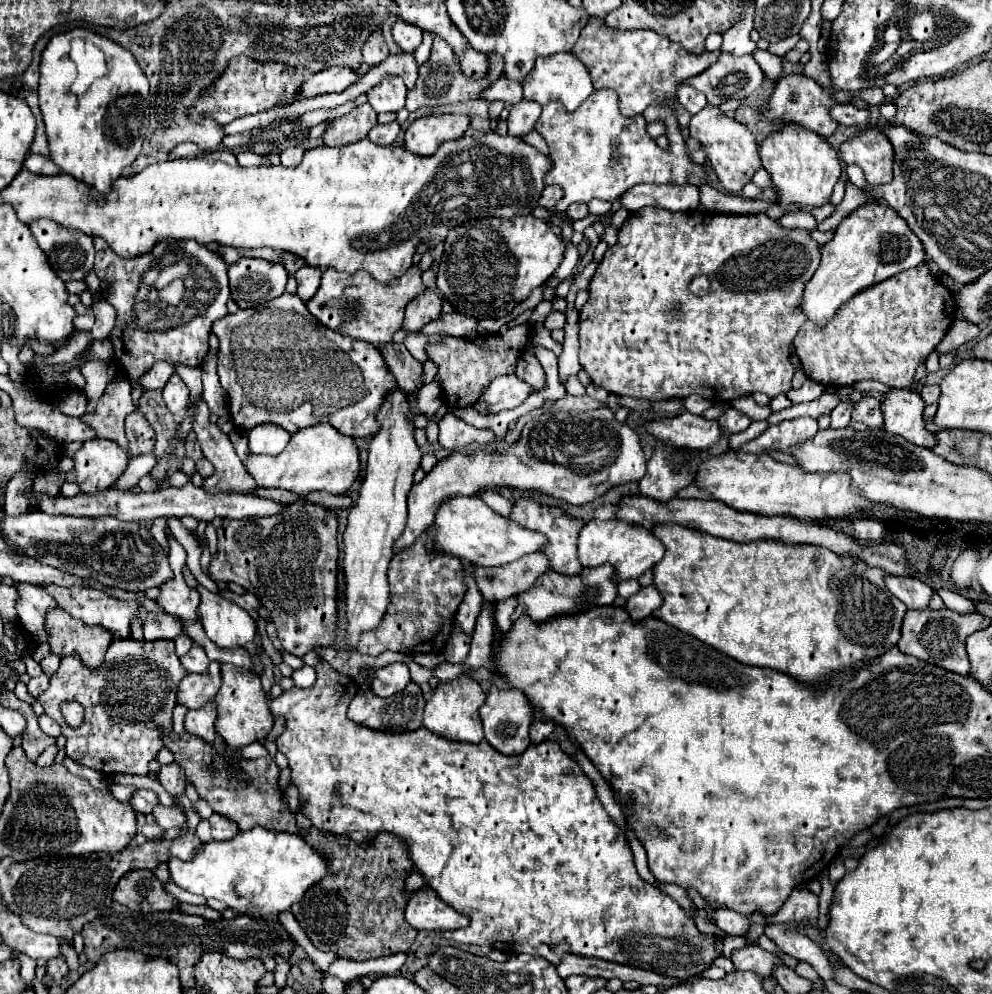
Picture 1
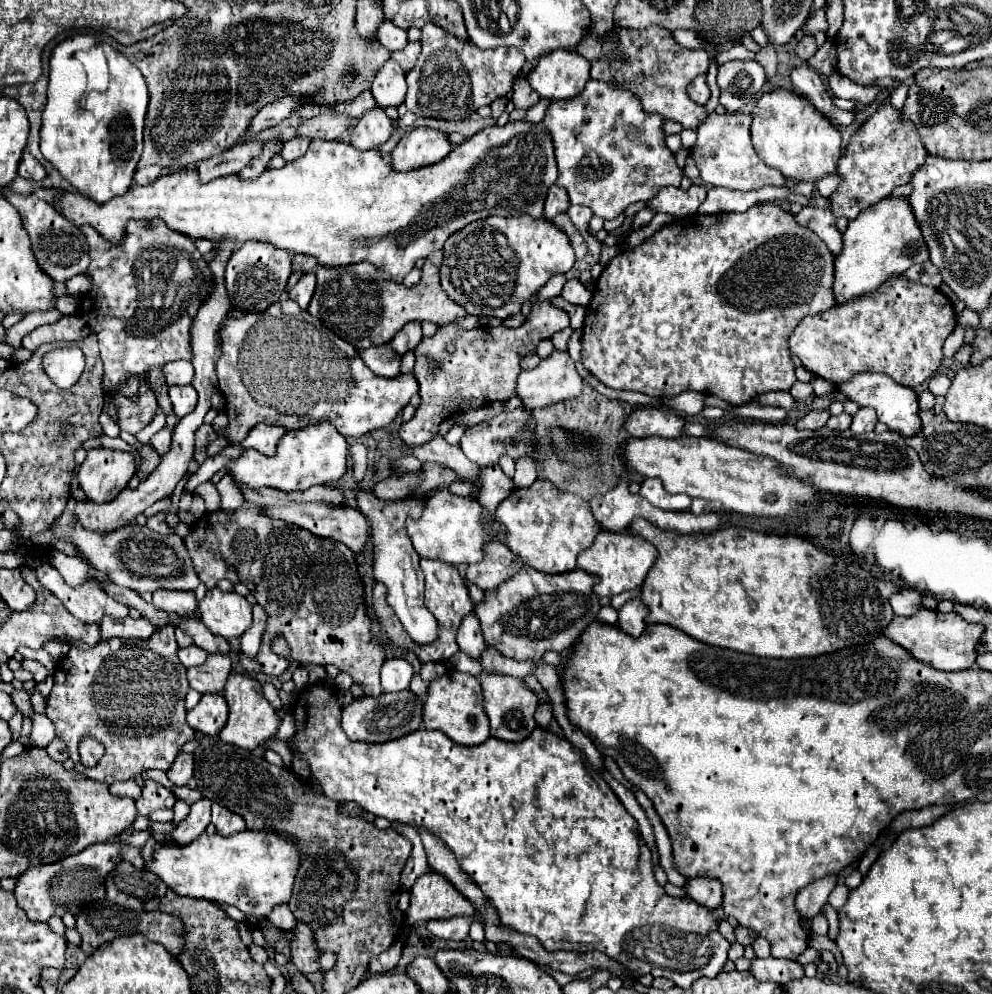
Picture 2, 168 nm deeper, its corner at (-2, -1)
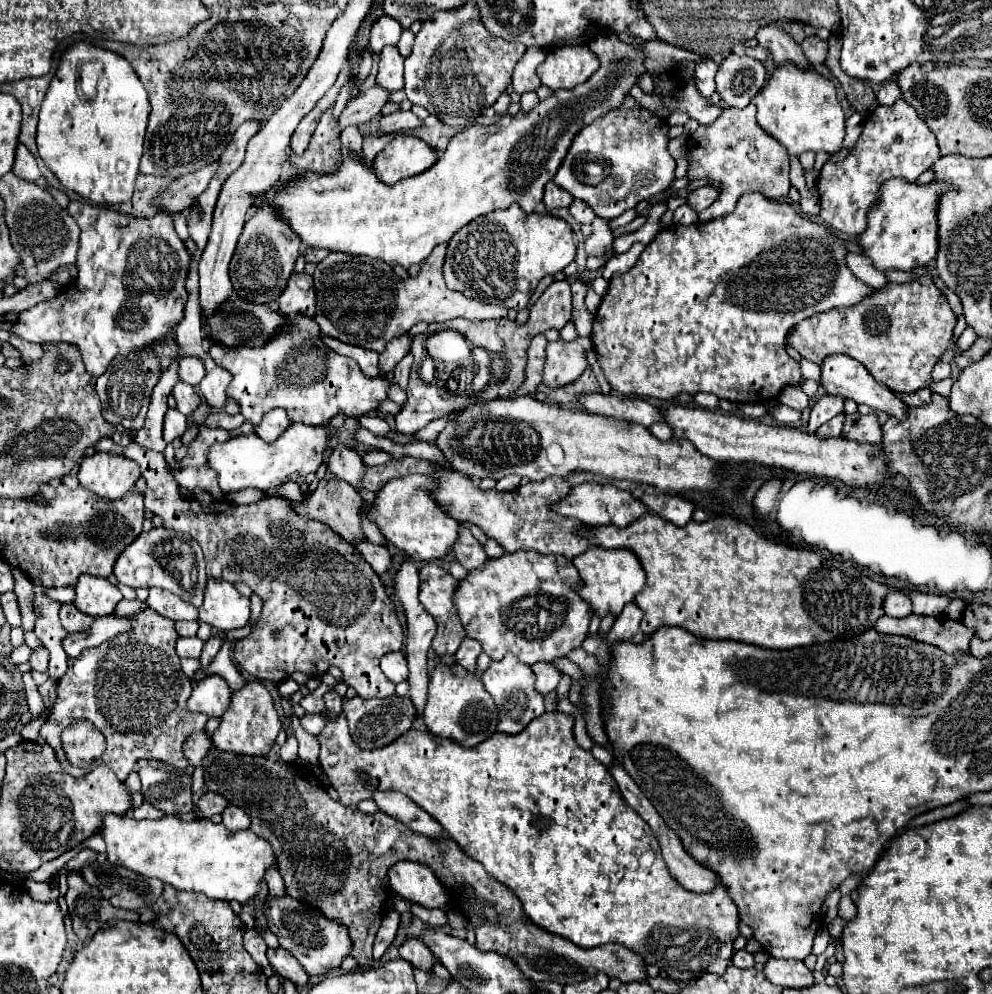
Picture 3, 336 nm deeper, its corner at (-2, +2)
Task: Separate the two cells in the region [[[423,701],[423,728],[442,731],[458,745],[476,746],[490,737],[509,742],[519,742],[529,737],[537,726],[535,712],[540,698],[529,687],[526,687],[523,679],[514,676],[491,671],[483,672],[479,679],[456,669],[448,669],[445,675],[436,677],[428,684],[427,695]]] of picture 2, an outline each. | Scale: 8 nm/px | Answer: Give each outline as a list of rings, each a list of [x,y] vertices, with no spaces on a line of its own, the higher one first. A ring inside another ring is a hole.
[[[448,669],[445,675],[436,677],[428,684],[423,701],[423,728],[442,731],[449,739],[462,746],[480,745],[491,737],[490,720],[484,710],[481,680],[474,675]]]
[[[483,672],[480,678],[484,710],[490,720],[491,737],[509,742],[523,741],[536,729],[535,712],[540,698],[526,687],[524,680],[499,672]]]

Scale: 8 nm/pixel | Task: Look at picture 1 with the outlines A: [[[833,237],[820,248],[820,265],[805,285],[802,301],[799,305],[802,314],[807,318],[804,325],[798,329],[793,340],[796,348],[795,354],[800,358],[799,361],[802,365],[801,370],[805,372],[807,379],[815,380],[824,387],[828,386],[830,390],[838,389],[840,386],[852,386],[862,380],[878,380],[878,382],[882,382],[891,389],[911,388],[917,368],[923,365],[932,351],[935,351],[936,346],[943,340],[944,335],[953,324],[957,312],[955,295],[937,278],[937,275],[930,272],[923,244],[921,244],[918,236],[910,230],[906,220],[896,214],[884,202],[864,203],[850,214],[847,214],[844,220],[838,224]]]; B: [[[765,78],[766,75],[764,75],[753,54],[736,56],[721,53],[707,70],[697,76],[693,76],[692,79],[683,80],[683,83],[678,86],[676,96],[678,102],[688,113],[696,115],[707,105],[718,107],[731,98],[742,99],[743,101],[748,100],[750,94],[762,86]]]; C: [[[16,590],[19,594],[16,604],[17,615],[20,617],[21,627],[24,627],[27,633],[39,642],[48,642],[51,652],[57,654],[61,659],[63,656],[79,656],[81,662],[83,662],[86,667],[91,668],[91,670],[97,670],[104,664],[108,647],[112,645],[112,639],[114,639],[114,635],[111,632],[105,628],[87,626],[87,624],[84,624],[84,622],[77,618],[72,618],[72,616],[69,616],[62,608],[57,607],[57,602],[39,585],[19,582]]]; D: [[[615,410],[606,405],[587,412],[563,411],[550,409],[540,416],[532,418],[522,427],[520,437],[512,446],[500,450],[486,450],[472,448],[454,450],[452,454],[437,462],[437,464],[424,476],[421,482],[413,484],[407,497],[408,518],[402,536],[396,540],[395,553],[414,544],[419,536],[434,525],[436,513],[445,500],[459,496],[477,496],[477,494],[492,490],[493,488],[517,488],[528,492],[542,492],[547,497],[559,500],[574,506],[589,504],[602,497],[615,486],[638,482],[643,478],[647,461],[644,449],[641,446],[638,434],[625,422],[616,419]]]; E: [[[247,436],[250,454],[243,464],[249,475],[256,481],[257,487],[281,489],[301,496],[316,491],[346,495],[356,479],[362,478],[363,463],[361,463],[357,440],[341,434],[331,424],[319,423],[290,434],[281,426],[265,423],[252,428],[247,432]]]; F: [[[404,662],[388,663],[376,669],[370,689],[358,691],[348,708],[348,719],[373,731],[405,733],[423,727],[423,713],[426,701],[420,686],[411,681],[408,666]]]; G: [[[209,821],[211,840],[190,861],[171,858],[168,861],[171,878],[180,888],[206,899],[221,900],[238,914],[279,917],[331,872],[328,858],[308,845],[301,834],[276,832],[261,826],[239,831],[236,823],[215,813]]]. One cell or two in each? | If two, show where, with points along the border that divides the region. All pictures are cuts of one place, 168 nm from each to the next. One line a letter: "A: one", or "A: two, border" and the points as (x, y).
A: two, border (926, 260), (861, 290), (847, 300), (823, 326), (817, 326), (812, 321), (807, 321)
B: two, border (682, 84), (687, 84), (701, 91), (705, 95), (707, 104)
C: two, border (56, 607), (52, 608), (45, 617), (44, 626), (48, 634), (47, 641)
D: one
E: two, border (291, 434), (287, 446), (277, 454), (250, 453)
F: two, border (410, 680), (402, 689), (385, 697), (376, 695), (371, 688)
G: two, border (238, 830), (230, 839), (211, 839)

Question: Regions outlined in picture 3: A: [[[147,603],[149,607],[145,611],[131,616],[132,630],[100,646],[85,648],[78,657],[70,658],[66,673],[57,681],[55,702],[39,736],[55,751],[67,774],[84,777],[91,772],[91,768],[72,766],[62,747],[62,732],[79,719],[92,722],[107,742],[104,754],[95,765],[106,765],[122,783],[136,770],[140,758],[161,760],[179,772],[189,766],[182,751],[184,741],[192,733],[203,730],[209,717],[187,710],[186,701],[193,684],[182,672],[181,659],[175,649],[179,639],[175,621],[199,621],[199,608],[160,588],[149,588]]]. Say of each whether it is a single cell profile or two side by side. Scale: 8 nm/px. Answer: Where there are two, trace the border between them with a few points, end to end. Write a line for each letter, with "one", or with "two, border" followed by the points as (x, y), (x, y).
A: two, border (148, 607), (161, 614), (174, 621)

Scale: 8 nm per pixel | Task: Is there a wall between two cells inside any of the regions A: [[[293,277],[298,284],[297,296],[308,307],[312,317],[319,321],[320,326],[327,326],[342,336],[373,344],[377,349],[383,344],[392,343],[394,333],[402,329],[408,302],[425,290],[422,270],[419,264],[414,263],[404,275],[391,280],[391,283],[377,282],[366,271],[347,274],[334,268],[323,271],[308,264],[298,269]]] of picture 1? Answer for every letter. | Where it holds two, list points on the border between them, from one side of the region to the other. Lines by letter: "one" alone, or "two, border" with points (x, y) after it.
A: two, border (323, 271), (319, 286), (304, 302)

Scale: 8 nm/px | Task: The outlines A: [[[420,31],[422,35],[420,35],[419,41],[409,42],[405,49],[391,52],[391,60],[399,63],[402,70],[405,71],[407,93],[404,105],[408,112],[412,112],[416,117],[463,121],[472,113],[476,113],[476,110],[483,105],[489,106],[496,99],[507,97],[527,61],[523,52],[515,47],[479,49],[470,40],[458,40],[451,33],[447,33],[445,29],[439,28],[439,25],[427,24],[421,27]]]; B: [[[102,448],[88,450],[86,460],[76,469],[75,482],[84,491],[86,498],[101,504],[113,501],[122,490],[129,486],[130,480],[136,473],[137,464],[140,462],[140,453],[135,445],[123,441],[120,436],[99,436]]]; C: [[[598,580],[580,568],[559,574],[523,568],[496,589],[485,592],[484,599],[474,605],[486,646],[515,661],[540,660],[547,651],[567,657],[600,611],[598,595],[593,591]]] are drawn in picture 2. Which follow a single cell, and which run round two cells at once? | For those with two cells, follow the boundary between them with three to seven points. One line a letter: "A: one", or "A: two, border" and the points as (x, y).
A: two, border (419, 41), (419, 54), (411, 69), (405, 73)
B: two, border (102, 447), (129, 452), (137, 463)
C: one

